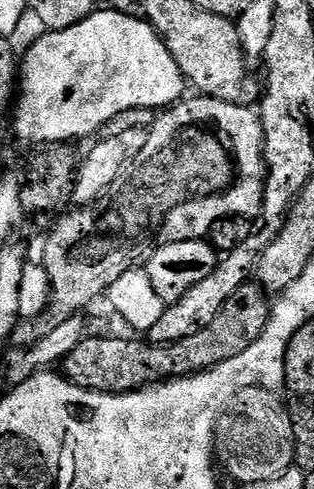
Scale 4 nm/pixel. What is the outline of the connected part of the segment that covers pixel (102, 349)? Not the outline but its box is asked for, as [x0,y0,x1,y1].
[62,280,272,394]

